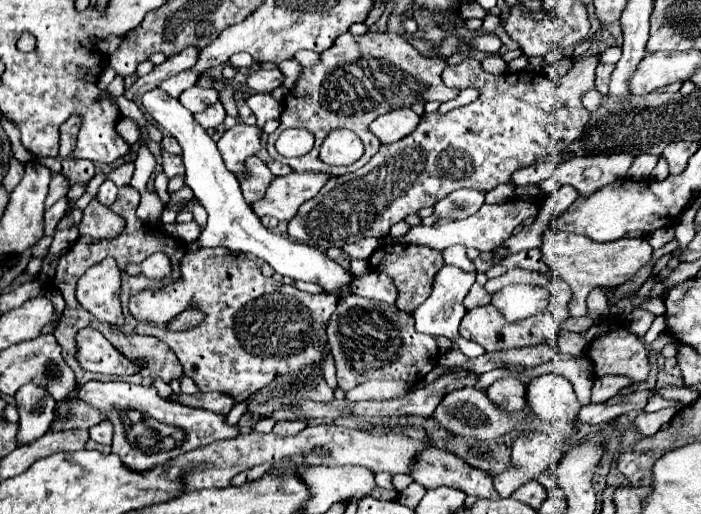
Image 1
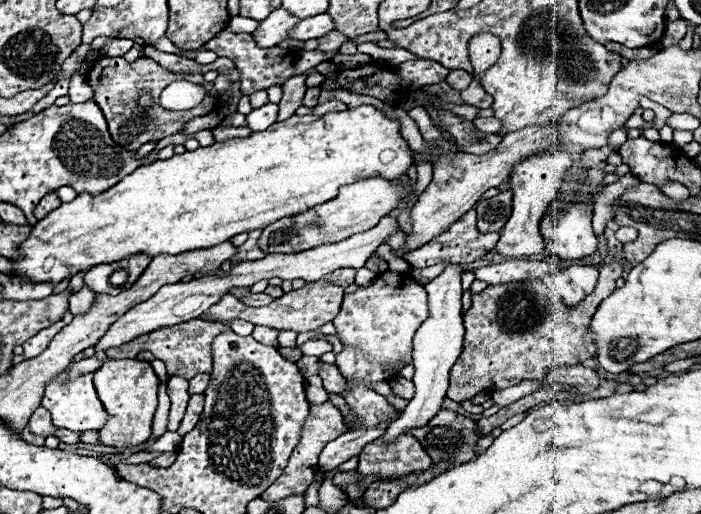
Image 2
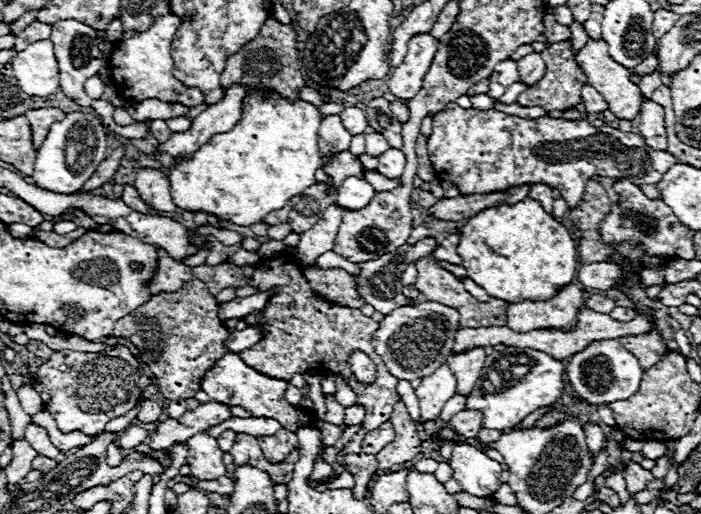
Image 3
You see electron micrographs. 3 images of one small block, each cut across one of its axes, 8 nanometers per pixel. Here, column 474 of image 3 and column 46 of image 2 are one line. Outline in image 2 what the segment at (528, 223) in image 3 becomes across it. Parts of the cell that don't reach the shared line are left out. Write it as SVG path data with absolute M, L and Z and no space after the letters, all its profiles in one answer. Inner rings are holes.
M358 106L342 112L328 112L324 116L294 114L262 132L252 132L248 138L214 142L212 146L194 152L174 154L168 160L140 166L98 196L88 192L78 194L72 202L64 202L32 226L28 240L20 244L20 258L10 260L12 270L6 276L18 278L20 282L50 282L56 286L66 278L92 270L92 266L120 262L132 254L182 254L184 250L216 246L236 234L262 230L280 218L328 202L336 198L338 188L348 182L372 176L398 180L410 166L412 150L400 134L400 122L390 120L374 106Z

